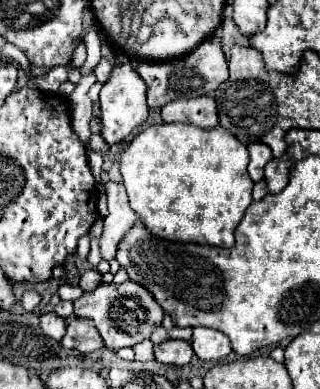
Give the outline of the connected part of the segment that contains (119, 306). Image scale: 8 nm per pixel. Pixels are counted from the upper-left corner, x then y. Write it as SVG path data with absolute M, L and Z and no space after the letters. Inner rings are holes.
M125 281L121 285L101 283L95 291L83 293L75 301L75 315L91 319L97 331L101 333L105 347L111 351L119 351L121 347L133 347L143 339L149 339L153 329L161 325L165 311L155 303L153 295L147 289L143 289L139 283Z

